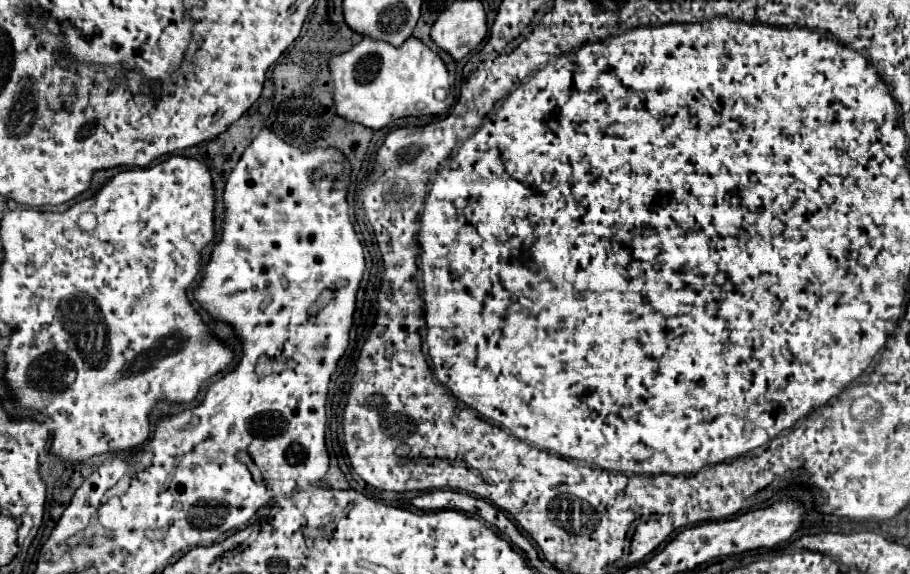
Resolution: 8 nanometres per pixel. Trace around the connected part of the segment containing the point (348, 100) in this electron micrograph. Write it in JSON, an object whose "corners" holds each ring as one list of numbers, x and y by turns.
{"corners":[[410,37,400,49,384,45,384,41,362,39,350,51,332,57,328,69,334,85,334,113,348,123,360,123,372,131,402,117,446,115,452,107,446,65,438,53,416,37]]}

